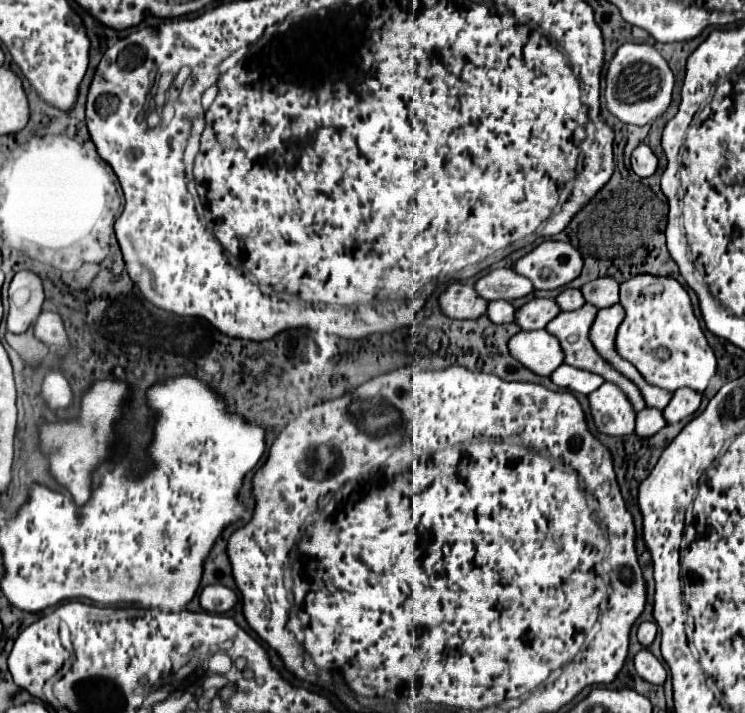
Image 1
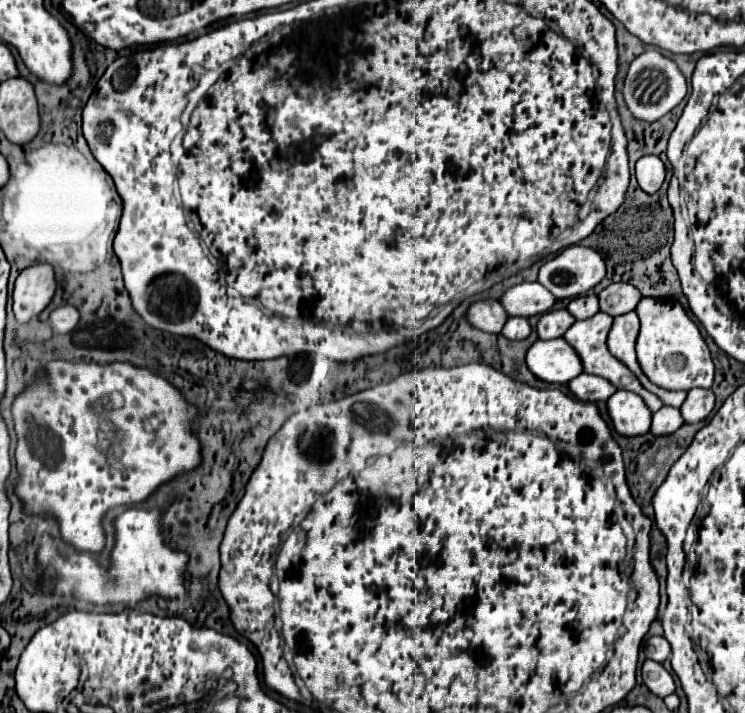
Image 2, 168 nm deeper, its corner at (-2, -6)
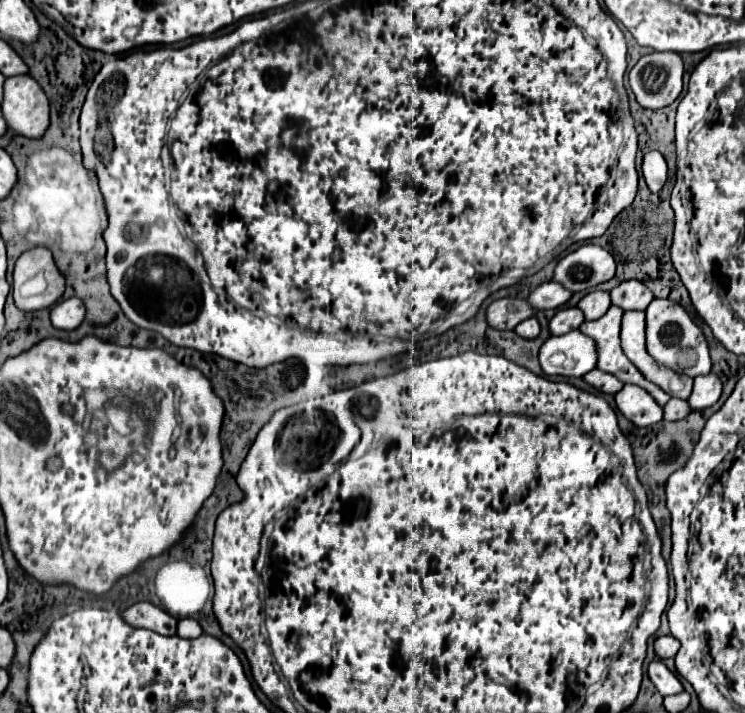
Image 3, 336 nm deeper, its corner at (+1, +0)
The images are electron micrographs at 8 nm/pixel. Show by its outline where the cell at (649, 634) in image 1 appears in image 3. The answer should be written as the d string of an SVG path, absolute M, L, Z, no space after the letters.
M666 635L666 637L658 637L658 639L656 639L654 649L656 649L658 659L668 659L668 657L674 657L674 655L678 653L680 643L678 643L678 639L674 639L672 635Z

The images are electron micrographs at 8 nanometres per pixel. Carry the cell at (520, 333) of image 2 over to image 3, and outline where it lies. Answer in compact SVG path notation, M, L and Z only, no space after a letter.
M530 317L530 319L522 321L514 331L524 339L536 339L540 335L540 325L538 325L536 317Z

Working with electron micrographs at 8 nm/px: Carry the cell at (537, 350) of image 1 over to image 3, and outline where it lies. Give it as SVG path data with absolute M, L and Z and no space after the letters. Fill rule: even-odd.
M570 331L560 337L550 337L540 347L540 365L546 375L582 377L596 369L598 351L594 339L582 331ZM552 359L556 363L552 363Z

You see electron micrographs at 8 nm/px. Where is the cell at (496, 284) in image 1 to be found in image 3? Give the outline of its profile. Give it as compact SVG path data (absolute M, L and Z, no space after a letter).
M548 281L548 283L542 283L540 287L536 287L530 293L528 301L536 309L558 309L558 307L566 305L570 297L572 297L570 289L558 285L556 281Z

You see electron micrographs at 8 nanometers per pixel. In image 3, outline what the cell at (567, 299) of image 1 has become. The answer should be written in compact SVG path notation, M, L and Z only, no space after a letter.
M592 291L592 293L584 295L578 303L578 307L584 311L586 319L590 319L590 321L602 317L606 313L606 309L610 309L610 305L612 305L612 301L606 291Z

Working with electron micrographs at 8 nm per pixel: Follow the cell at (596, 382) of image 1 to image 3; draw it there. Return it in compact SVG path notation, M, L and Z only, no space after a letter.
M594 369L594 371L586 373L584 375L584 381L590 383L592 387L596 387L602 393L608 393L608 395L616 395L624 387L624 383L618 377L610 375L610 373L604 373L600 369Z

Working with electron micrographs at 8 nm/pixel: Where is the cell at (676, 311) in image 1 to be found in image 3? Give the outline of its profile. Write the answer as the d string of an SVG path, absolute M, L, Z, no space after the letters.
M654 299L646 309L646 347L648 353L662 365L684 373L688 377L698 377L710 373L710 351L702 329L690 319L690 315L670 299Z

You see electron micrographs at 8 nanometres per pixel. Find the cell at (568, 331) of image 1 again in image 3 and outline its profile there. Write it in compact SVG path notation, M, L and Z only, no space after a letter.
M612 305L604 317L596 321L584 321L584 325L580 327L580 331L584 335L590 335L598 345L598 369L616 375L622 383L634 383L644 387L656 399L658 405L666 405L670 401L670 395L658 385L650 383L622 351L620 345L622 315L624 309Z

